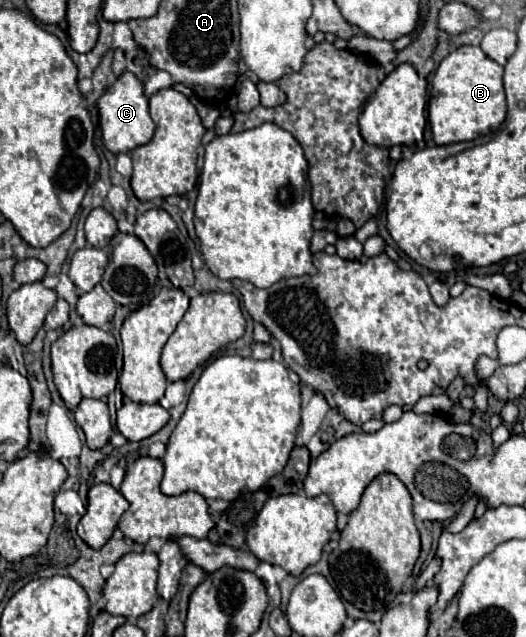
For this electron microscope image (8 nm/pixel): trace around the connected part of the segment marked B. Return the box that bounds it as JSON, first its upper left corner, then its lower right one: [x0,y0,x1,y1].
[427,46,507,144]

